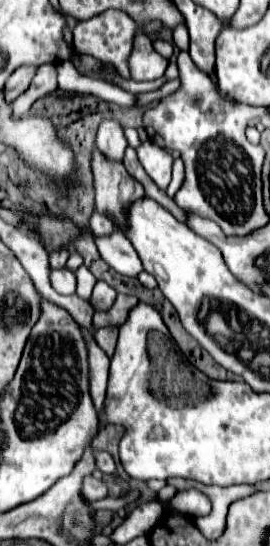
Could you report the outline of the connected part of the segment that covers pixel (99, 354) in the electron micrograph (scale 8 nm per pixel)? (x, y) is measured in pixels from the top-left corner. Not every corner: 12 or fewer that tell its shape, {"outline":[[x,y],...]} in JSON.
{"outline":[[84,329],[90,351],[90,393],[104,413],[110,361]]}

